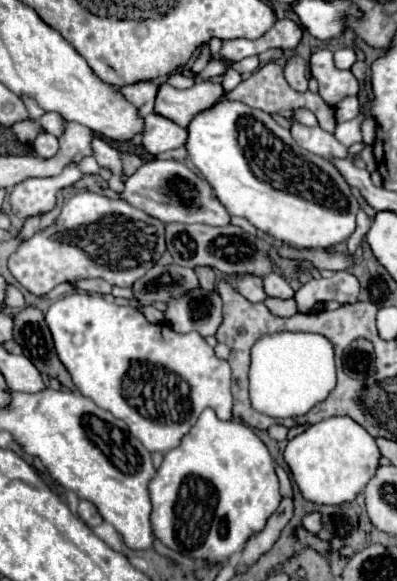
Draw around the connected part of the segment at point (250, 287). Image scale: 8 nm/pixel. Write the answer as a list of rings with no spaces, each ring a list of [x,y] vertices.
[[[242,274],[242,278],[236,278],[236,290],[250,302],[262,302],[266,298],[262,278],[254,278],[254,274]]]

